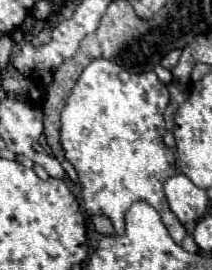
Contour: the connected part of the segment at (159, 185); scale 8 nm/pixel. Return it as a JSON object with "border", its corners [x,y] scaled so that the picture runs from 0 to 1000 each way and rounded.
{"border":[[[439,219],[392,256],[382,285],[363,293],[307,381],[307,404],[288,411],[288,537],[316,596],[354,619],[373,648],[363,693],[392,737],[401,789],[420,804],[495,796],[524,811],[542,863],[580,863],[590,781],[618,767],[618,752],[684,744],[750,781],[825,900],[854,900],[854,885],[873,878],[873,841],[844,833],[835,804],[807,789],[769,715],[769,670],[835,641],[825,567],[769,530],[769,500],[778,500],[769,411],[788,381],[797,381],[797,337],[769,307],[750,307],[750,285],[722,263],[608,270],[514,219]]]}

